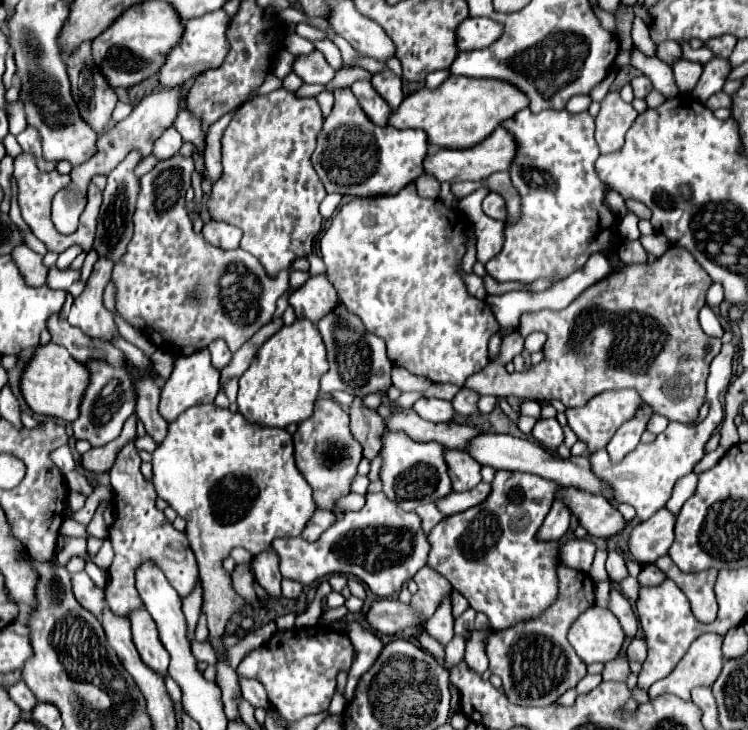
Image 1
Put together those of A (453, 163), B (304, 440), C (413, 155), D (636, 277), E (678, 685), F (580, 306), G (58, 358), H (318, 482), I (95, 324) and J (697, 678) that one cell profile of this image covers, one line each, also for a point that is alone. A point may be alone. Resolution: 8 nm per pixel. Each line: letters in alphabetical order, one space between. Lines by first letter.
A
B H
C
D F
E J
G
I

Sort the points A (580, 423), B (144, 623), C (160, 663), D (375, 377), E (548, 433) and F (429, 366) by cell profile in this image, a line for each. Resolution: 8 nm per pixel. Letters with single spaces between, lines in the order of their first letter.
A
B C
D
E
F

